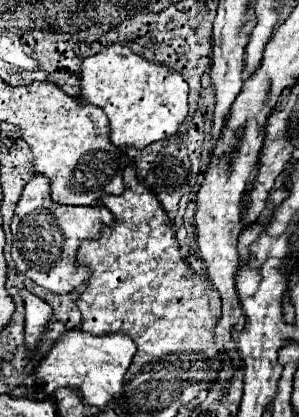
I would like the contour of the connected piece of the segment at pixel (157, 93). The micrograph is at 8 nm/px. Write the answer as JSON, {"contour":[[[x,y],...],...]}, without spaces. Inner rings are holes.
{"contour":[[[107,44],[101,52],[81,64],[81,102],[101,106],[111,124],[115,146],[145,148],[151,142],[167,140],[183,124],[189,112],[189,86],[179,72],[165,64],[145,60],[125,44]]]}

